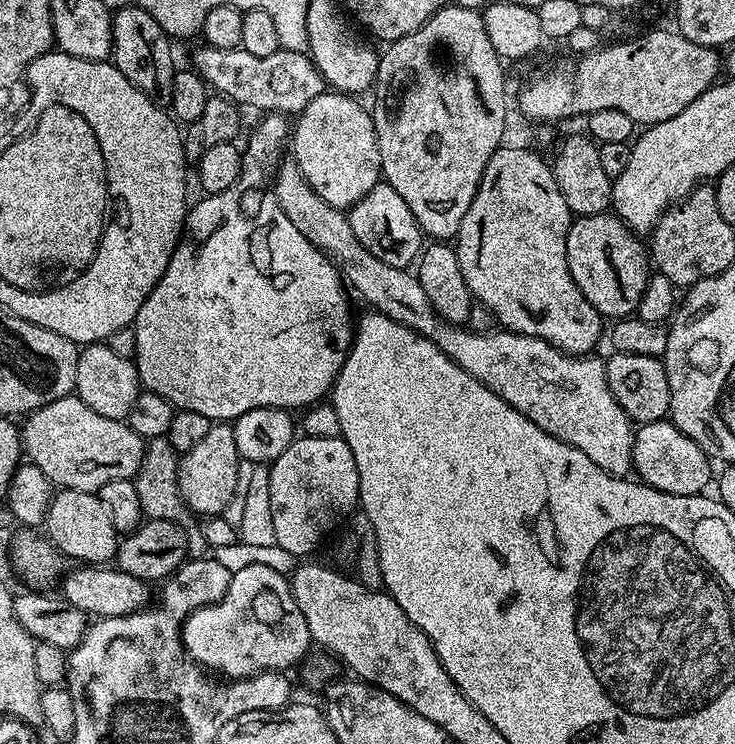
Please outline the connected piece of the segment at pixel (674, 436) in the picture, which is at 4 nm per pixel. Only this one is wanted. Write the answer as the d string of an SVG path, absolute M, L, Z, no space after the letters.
M669 419L641 424L635 429L635 434L632 443L632 466L635 475L643 483L664 493L679 496L701 495L707 489L705 487L709 482L711 485L714 476L710 468L711 459L692 438L682 434Z

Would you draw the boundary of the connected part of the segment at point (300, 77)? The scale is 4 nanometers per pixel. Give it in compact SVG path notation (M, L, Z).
M204 44L196 52L194 71L203 78L209 89L233 100L237 106L257 108L260 114L298 114L326 90L324 76L316 69L316 64L307 51L295 52L281 48L266 58L258 58L255 54L246 54L242 47L218 50Z

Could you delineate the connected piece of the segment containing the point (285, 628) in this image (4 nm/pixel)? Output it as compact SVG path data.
M246 566L246 570L234 572L230 590L226 590L218 602L195 608L183 621L182 635L188 657L224 678L257 676L259 672L284 672L291 664L299 665L309 653L308 644L313 643L306 618L302 618L302 610L298 610L298 602L294 602L289 577L278 570L270 570L270 566Z

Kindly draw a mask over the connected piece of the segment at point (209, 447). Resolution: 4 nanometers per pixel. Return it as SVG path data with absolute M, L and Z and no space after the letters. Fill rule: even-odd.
M228 422L213 423L212 429L197 442L194 450L179 457L177 470L178 486L181 490L183 504L189 513L197 512L200 518L219 516L234 498L236 475L241 458L234 442L234 430Z

